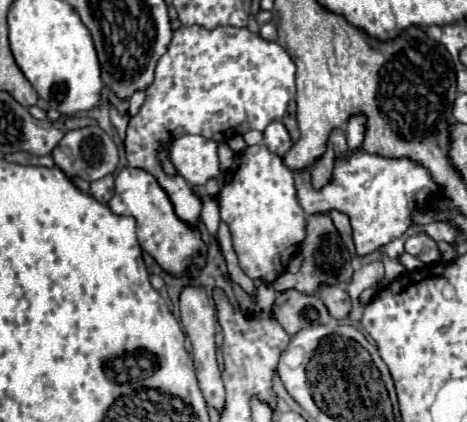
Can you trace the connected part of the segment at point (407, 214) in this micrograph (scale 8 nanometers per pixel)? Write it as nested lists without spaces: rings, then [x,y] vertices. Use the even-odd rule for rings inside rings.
[[[363,113],[351,115],[347,125],[345,125],[345,135],[347,135],[347,147],[349,147],[349,155],[345,157],[337,157],[335,159],[335,167],[331,171],[331,179],[321,187],[315,189],[311,185],[311,173],[309,169],[299,169],[293,171],[295,177],[295,189],[297,189],[297,201],[299,205],[305,209],[305,213],[313,215],[313,213],[329,213],[329,211],[341,211],[349,217],[351,221],[351,229],[353,229],[353,243],[355,243],[355,251],[357,255],[367,255],[373,253],[379,247],[389,245],[393,239],[401,237],[409,227],[411,227],[411,213],[413,211],[421,211],[427,209],[431,201],[435,201],[441,193],[439,185],[433,181],[431,173],[417,161],[401,157],[401,159],[393,159],[393,157],[381,157],[375,153],[369,153],[363,149],[363,139],[367,133],[367,117]]]

